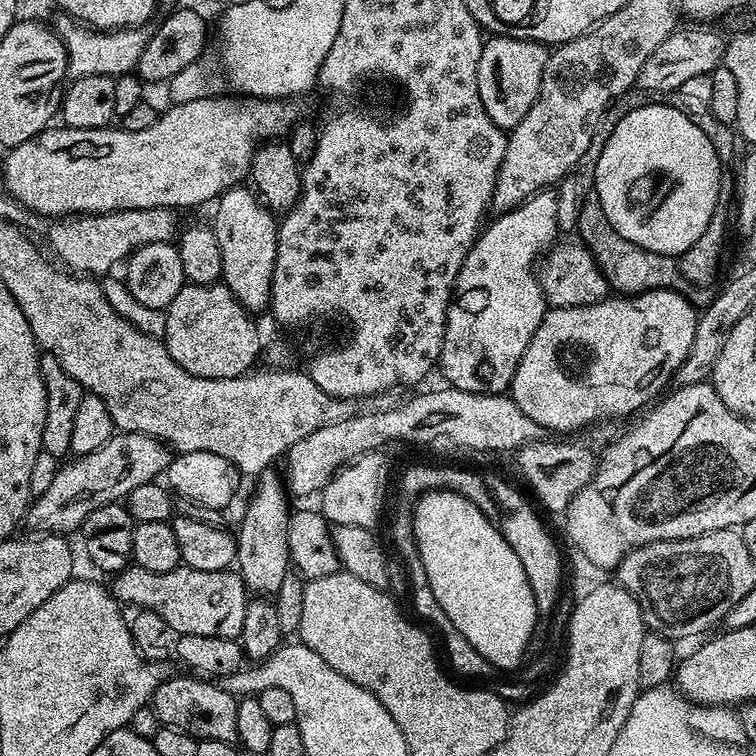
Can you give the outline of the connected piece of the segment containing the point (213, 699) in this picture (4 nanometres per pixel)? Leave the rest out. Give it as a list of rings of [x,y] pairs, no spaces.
[[[195,674],[184,676],[169,675],[156,687],[150,707],[166,728],[177,728],[197,740],[218,738],[219,740],[236,740],[236,705],[237,697],[226,690],[218,690],[211,679],[201,678]]]

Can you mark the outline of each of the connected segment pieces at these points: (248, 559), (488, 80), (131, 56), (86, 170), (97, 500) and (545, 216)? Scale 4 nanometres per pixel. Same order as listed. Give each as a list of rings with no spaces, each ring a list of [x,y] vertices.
[[[276,470],[261,472],[255,484],[256,489],[248,500],[248,509],[240,520],[240,532],[235,533],[235,567],[249,593],[260,598],[272,598],[282,586],[282,578],[290,574],[288,559],[288,517],[290,515],[288,500],[290,501],[290,496],[286,491],[286,484],[281,473],[279,476]]]
[[[492,36],[485,39],[482,58],[478,58],[478,94],[486,114],[494,126],[505,130],[514,129],[527,111],[535,104],[539,96],[543,71],[549,57],[549,49],[533,40],[510,38],[509,36]]]
[[[56,14],[50,20],[51,27],[66,46],[68,51],[69,77],[77,76],[126,76],[135,69],[142,50],[146,50],[149,33],[143,27],[121,28],[119,30],[100,31],[89,28],[72,19],[67,14]]]
[[[215,95],[203,96],[201,100],[191,100],[185,104],[173,103],[169,112],[161,111],[154,126],[146,126],[146,130],[126,130],[123,126],[109,126],[94,130],[78,130],[67,126],[49,126],[34,138],[22,142],[16,148],[7,149],[4,160],[4,184],[9,196],[17,200],[29,213],[37,212],[48,218],[67,218],[70,216],[95,216],[101,212],[121,212],[135,208],[196,208],[199,204],[211,205],[223,192],[243,185],[252,171],[252,159],[256,149],[265,142],[275,141],[283,137],[293,127],[291,103],[283,100],[265,100],[263,98],[245,99],[245,104],[235,104],[232,100],[215,100]]]
[[[117,431],[106,446],[53,474],[52,485],[31,501],[26,524],[36,534],[69,534],[75,528],[76,531],[83,529],[86,518],[98,510],[98,506],[123,501],[131,492],[138,490],[138,486],[159,481],[167,473],[173,457],[168,445],[153,436]]]
[[[543,190],[511,212],[499,213],[497,220],[476,237],[476,244],[460,267],[444,323],[438,372],[451,387],[497,394],[511,389],[518,362],[526,354],[526,346],[530,346],[530,338],[534,338],[546,311],[536,255],[540,248],[548,250],[557,243],[557,214],[556,192]]]

